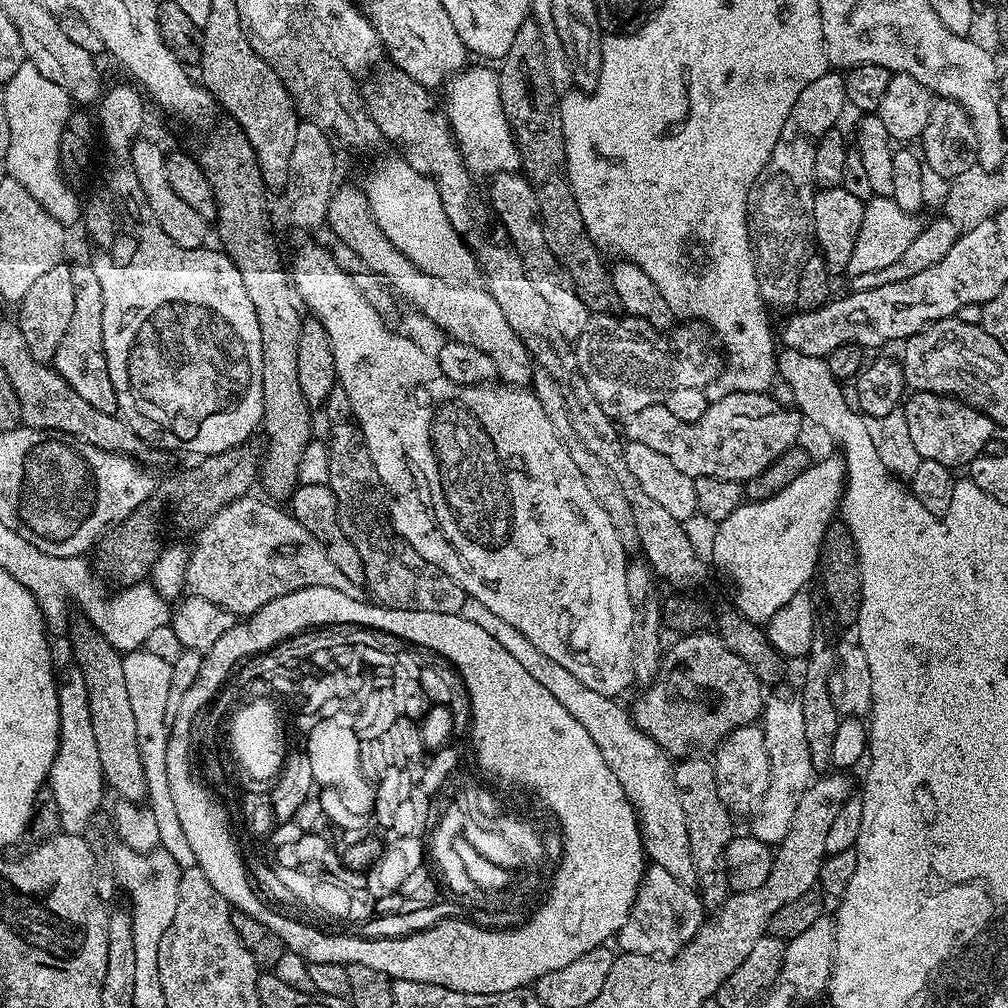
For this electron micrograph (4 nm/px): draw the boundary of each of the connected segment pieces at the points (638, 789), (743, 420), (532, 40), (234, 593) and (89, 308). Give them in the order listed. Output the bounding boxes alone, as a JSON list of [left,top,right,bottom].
[[458,599,696,885],[622,392,802,482],[499,18,621,313],[184,494,365,618],[54,263,117,415]]

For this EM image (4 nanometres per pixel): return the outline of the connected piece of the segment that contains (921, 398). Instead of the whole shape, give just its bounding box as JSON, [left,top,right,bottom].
[902,392,998,470]

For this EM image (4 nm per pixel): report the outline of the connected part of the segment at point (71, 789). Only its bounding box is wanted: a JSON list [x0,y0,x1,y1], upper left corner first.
[47,704,106,833]

